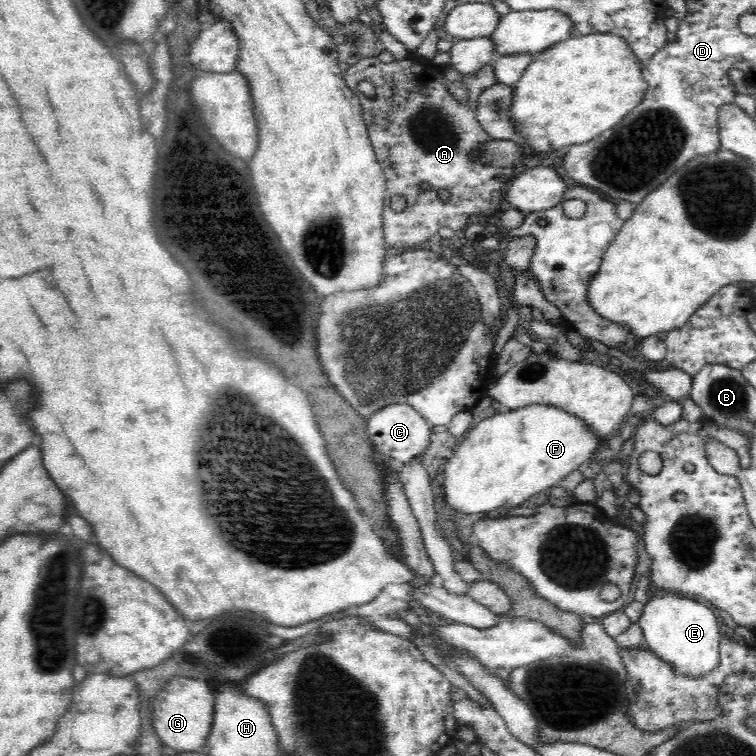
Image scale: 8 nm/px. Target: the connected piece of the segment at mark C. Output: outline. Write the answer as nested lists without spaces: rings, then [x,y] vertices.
[[[394,403],[377,410],[367,419],[367,439],[375,450],[384,453],[392,461],[400,461],[406,464],[416,457],[422,456],[431,444],[431,425],[422,414],[418,413],[408,403]]]

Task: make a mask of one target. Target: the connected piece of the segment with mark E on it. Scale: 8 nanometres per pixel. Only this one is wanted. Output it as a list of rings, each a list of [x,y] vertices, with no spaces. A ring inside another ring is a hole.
[[[664,594],[652,597],[642,606],[641,617],[637,620],[644,635],[646,649],[658,655],[674,667],[675,671],[688,677],[696,678],[706,676],[714,670],[720,662],[719,644],[722,639],[718,617],[714,614],[714,608],[693,596],[682,594]]]

